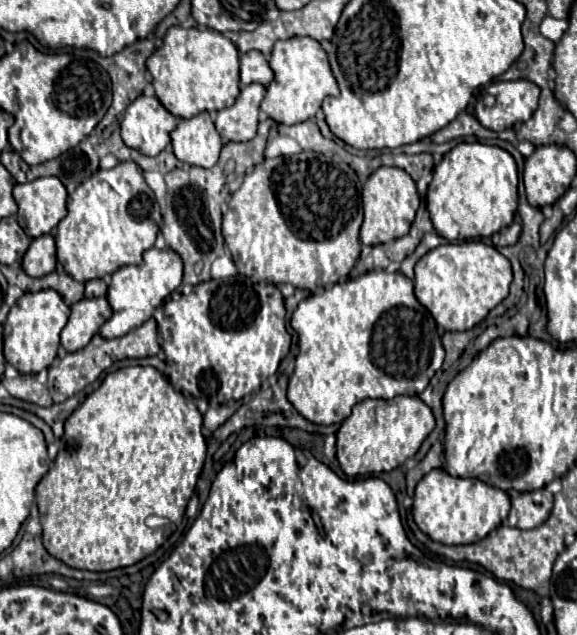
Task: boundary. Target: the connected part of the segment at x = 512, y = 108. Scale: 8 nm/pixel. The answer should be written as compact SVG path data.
M528 79L490 83L486 91L496 97L496 105L486 107L478 101L474 109L478 121L492 131L502 131L528 121L534 115L540 97L540 87Z

